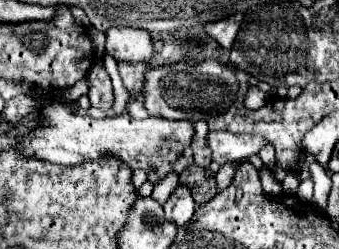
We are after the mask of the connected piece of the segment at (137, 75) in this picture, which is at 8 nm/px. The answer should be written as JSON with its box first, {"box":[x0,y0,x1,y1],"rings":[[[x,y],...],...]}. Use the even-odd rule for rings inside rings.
{"box":[119,63,147,99],"rings":[[[119,63],[119,73],[121,73],[123,85],[127,87],[127,91],[129,91],[131,99],[137,99],[137,95],[141,93],[145,71],[147,71],[147,65],[145,65],[145,63],[137,63],[137,65]]]}

